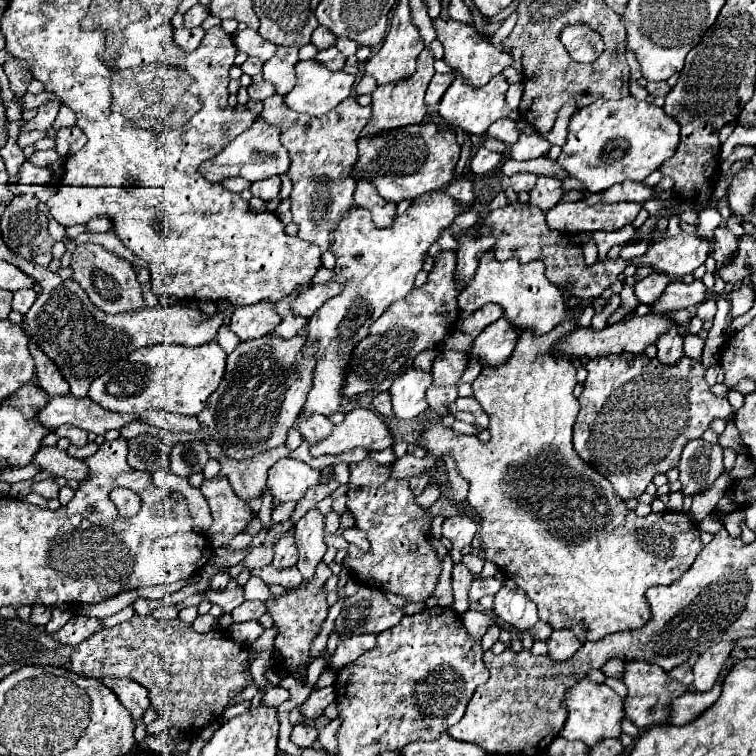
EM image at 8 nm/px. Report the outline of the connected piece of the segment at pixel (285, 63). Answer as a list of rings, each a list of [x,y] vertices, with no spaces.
[[[277,46],[277,52],[271,60],[263,64],[263,78],[271,82],[277,94],[285,96],[295,86],[295,64],[297,64],[299,49],[295,46]]]

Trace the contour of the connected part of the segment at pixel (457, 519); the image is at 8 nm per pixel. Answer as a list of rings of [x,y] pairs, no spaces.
[[[467,514],[447,518],[443,522],[443,536],[453,542],[451,552],[459,554],[465,546],[469,546],[471,540],[473,540],[473,536],[475,536],[475,532],[479,530],[479,524],[481,522],[477,518],[467,516]]]

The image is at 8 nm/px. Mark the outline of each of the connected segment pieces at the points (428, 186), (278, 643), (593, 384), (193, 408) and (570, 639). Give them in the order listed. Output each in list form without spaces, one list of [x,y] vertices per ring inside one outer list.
[[[411,124],[379,132],[375,136],[363,136],[359,140],[359,156],[351,166],[351,174],[357,182],[371,180],[383,200],[397,204],[401,200],[415,200],[421,194],[447,186],[449,176],[459,160],[459,152],[461,146],[455,142],[455,136],[449,132],[439,132],[437,124]]]
[[[319,564],[315,568],[315,576],[311,580],[303,580],[299,584],[299,588],[287,590],[281,596],[271,596],[267,600],[267,614],[273,618],[273,628],[277,630],[273,648],[275,648],[275,654],[279,658],[281,670],[285,674],[299,676],[303,672],[301,668],[307,666],[309,660],[311,660],[311,644],[319,636],[321,624],[325,622],[327,610],[329,610],[329,606],[327,606],[327,590],[323,590],[329,576],[331,576],[329,566]]]
[[[613,354],[593,358],[585,368],[587,380],[583,394],[579,396],[581,410],[573,426],[573,446],[579,458],[605,476],[613,484],[615,494],[623,500],[639,498],[655,474],[675,468],[683,446],[689,440],[699,438],[709,428],[711,420],[733,418],[733,408],[727,398],[715,396],[705,382],[705,366],[695,364],[695,360],[687,356],[673,366],[665,366],[659,364],[657,358],[647,358],[645,354]]]
[[[217,342],[203,344],[199,348],[187,348],[181,344],[145,346],[131,352],[125,360],[119,360],[103,376],[99,376],[89,388],[89,398],[111,412],[139,414],[155,408],[197,416],[223,380],[225,358],[227,354]]]
[[[559,628],[551,632],[547,646],[549,646],[549,656],[557,662],[563,662],[577,652],[581,642],[575,638],[575,634],[569,628]]]

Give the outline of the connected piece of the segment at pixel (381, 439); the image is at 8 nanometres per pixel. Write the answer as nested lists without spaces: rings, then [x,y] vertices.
[[[351,410],[345,420],[337,424],[329,438],[311,446],[313,456],[321,454],[341,454],[353,448],[365,450],[385,450],[395,442],[385,420],[381,420],[373,410]]]

